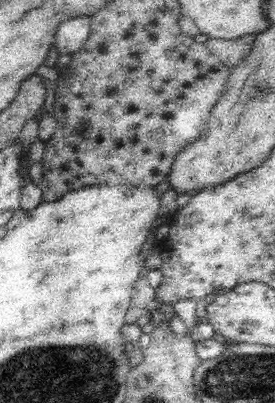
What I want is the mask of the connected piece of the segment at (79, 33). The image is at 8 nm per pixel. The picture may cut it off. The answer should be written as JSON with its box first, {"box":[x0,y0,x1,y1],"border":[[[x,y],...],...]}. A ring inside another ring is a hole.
{"box":[55,16,91,55],"border":[[[75,16],[71,20],[65,20],[59,30],[57,30],[57,40],[55,46],[59,55],[73,55],[83,48],[91,32],[90,16]]]}

